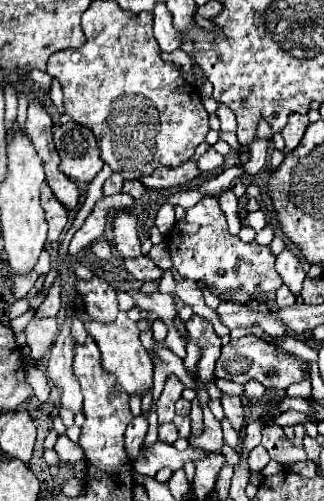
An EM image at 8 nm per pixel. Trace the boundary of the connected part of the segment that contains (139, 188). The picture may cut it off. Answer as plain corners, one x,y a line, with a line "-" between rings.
127,180
127,182
123,184
123,192
131,194
133,198
141,198
141,196
145,196
147,186
143,186
139,180

